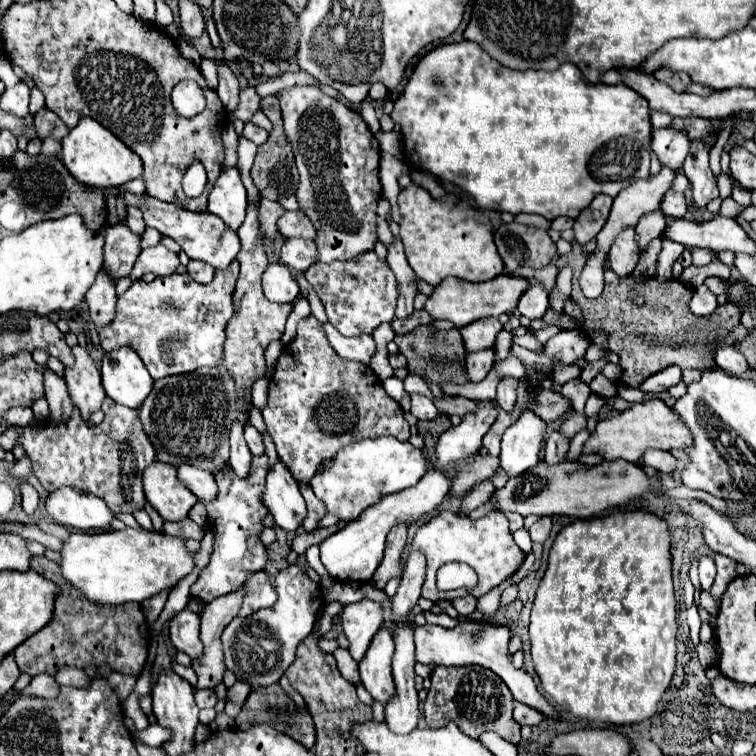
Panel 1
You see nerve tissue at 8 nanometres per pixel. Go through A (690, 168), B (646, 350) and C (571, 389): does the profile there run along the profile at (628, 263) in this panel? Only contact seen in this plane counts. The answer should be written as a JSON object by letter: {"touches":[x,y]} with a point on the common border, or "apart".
{"A":"apart","B":{"touches":[616,273]},"C":"apart"}

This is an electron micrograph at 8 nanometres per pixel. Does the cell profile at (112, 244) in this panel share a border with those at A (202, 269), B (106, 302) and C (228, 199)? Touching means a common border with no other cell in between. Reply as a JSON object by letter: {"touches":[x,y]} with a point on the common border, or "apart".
{"A":"apart","B":{"touches":[109,272]},"C":"apart"}

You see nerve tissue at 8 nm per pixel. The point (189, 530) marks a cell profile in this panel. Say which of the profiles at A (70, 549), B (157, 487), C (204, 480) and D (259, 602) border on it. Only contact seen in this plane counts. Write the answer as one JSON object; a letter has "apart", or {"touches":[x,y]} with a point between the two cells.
{"A":{"touches":[174,536]},"B":{"touches":[176,521]},"C":"apart","D":"apart"}

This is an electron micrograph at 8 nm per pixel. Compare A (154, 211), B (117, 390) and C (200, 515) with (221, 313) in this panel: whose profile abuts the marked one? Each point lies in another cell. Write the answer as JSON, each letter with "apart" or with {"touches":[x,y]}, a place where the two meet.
{"A":{"touches":[226,267]},"B":{"touches":[137,355]},"C":"apart"}

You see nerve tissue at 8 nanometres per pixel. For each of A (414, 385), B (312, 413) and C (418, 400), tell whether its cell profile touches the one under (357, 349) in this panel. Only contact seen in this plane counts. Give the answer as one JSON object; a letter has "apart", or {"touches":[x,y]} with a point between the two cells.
{"A":"apart","B":{"touches":[335,350]},"C":"apart"}

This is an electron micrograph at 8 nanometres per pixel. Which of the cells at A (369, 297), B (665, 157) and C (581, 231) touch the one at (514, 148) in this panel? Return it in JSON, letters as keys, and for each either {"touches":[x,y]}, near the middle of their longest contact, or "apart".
{"A":"apart","B":{"touches":[650,139]},"C":{"touches":[593,199]}}

